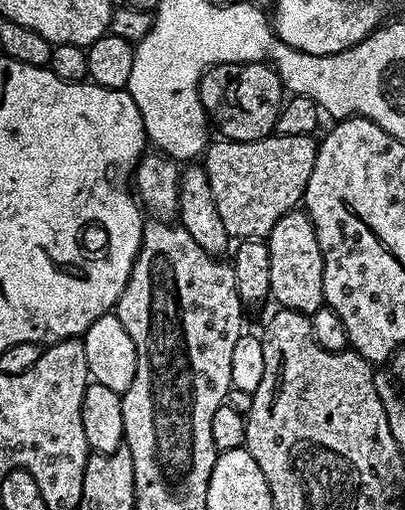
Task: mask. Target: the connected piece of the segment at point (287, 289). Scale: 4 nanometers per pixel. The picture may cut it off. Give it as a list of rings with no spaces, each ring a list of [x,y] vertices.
[[[293,210],[285,214],[282,218],[278,218],[278,222],[274,226],[274,230],[266,237],[266,243],[268,245],[268,249],[270,250],[270,296],[274,301],[277,300],[277,305],[280,308],[289,308],[290,310],[294,310],[295,312],[303,312],[305,314],[313,314],[318,311],[319,308],[325,307],[324,303],[324,291],[322,290],[322,266],[324,263],[322,262],[322,250],[318,246],[318,238],[316,237],[316,231],[314,230],[314,226],[312,225],[312,220],[308,216],[307,212],[303,210]]]

